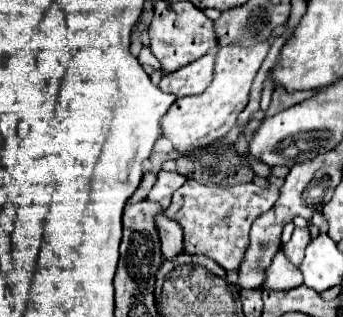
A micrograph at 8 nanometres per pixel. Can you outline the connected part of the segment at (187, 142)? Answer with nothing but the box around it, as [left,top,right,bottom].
[161,39,273,151]

